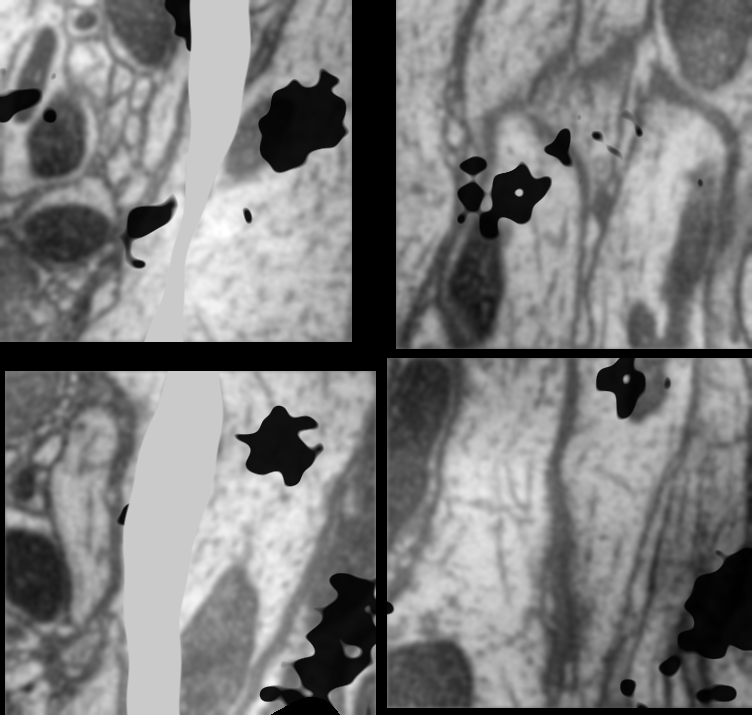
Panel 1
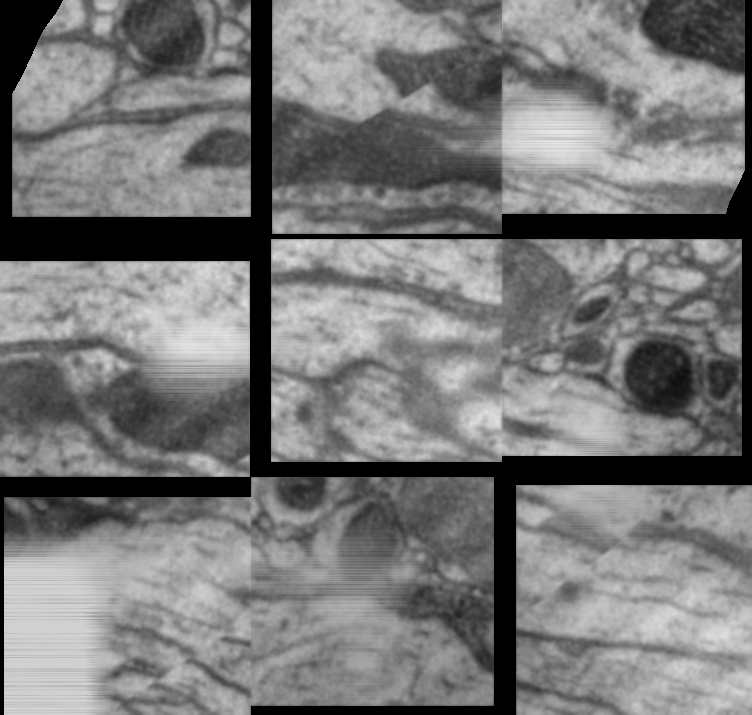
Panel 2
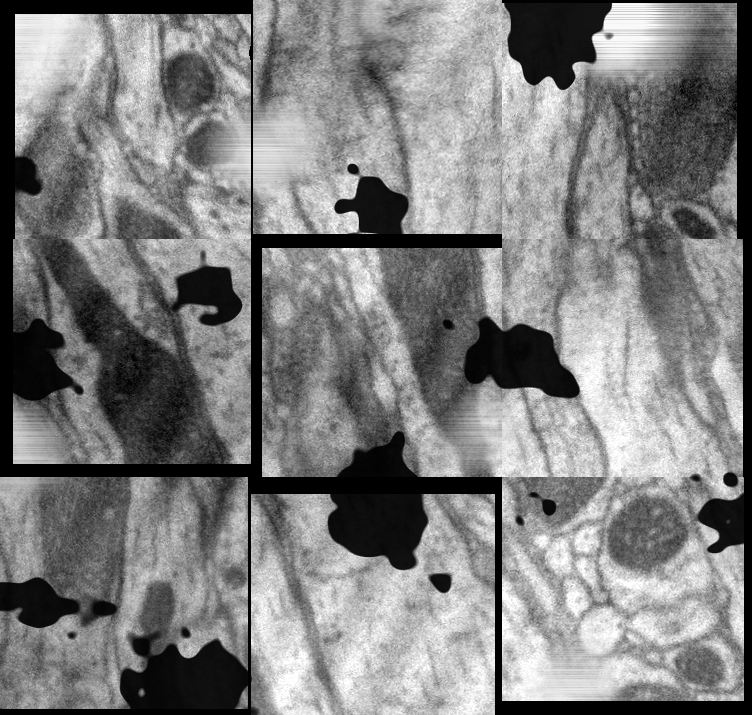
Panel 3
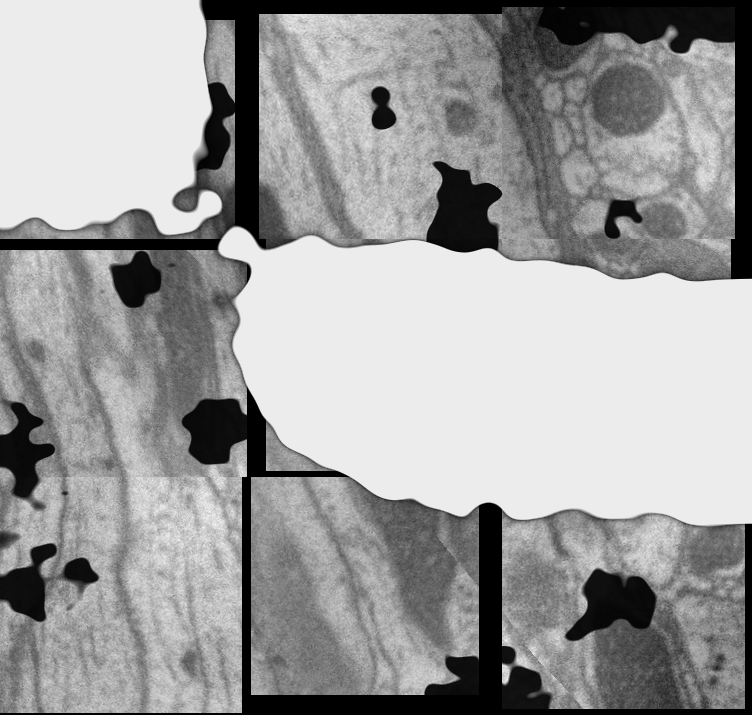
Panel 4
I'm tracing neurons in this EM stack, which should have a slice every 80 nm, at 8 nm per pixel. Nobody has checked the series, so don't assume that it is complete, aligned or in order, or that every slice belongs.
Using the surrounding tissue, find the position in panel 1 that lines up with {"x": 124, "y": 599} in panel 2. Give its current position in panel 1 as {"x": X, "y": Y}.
{"x": 686, "y": 224}

